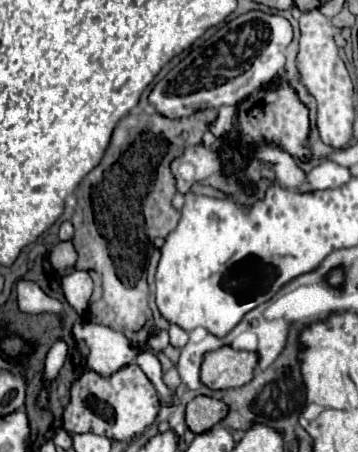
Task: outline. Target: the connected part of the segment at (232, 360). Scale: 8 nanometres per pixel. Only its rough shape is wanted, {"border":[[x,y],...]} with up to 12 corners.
{"border":[[222,346],[204,356],[200,382],[228,390],[252,380],[258,354]]}

